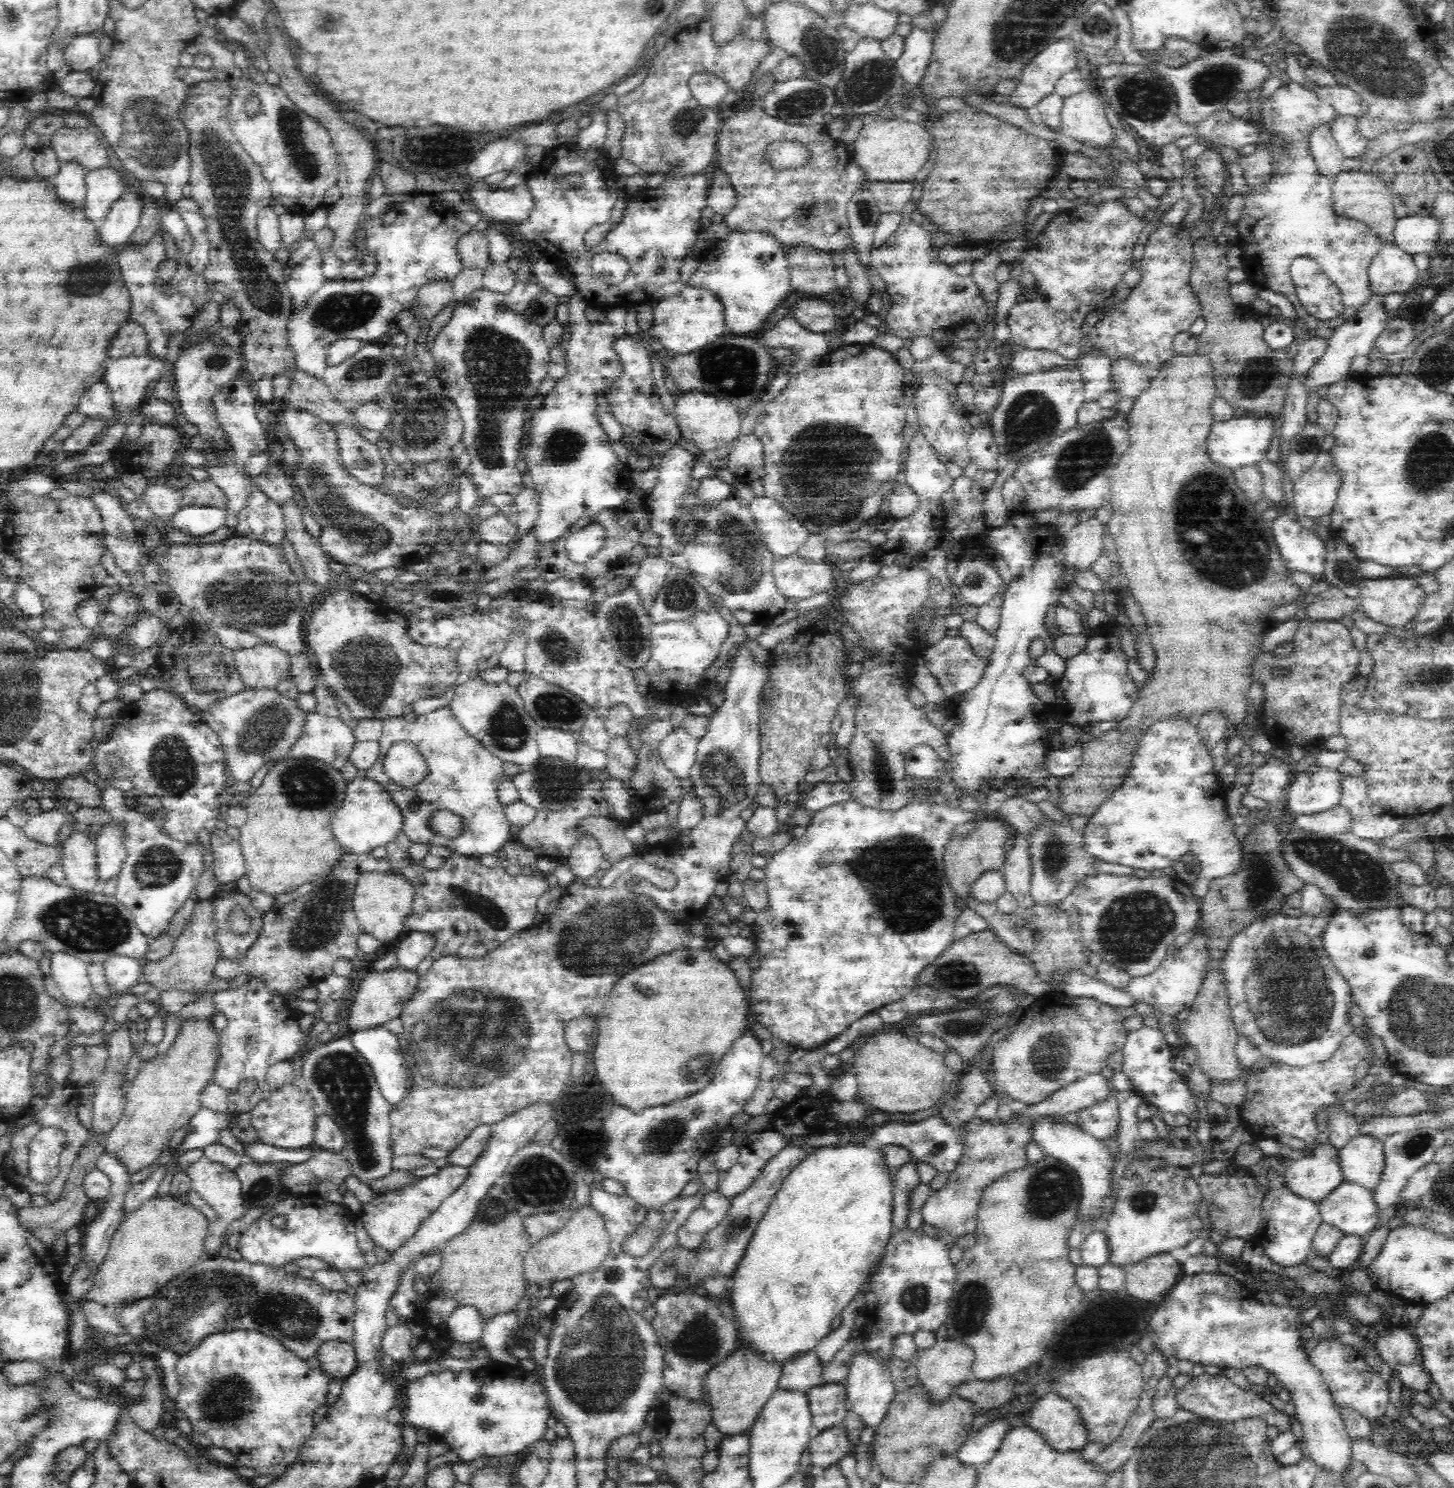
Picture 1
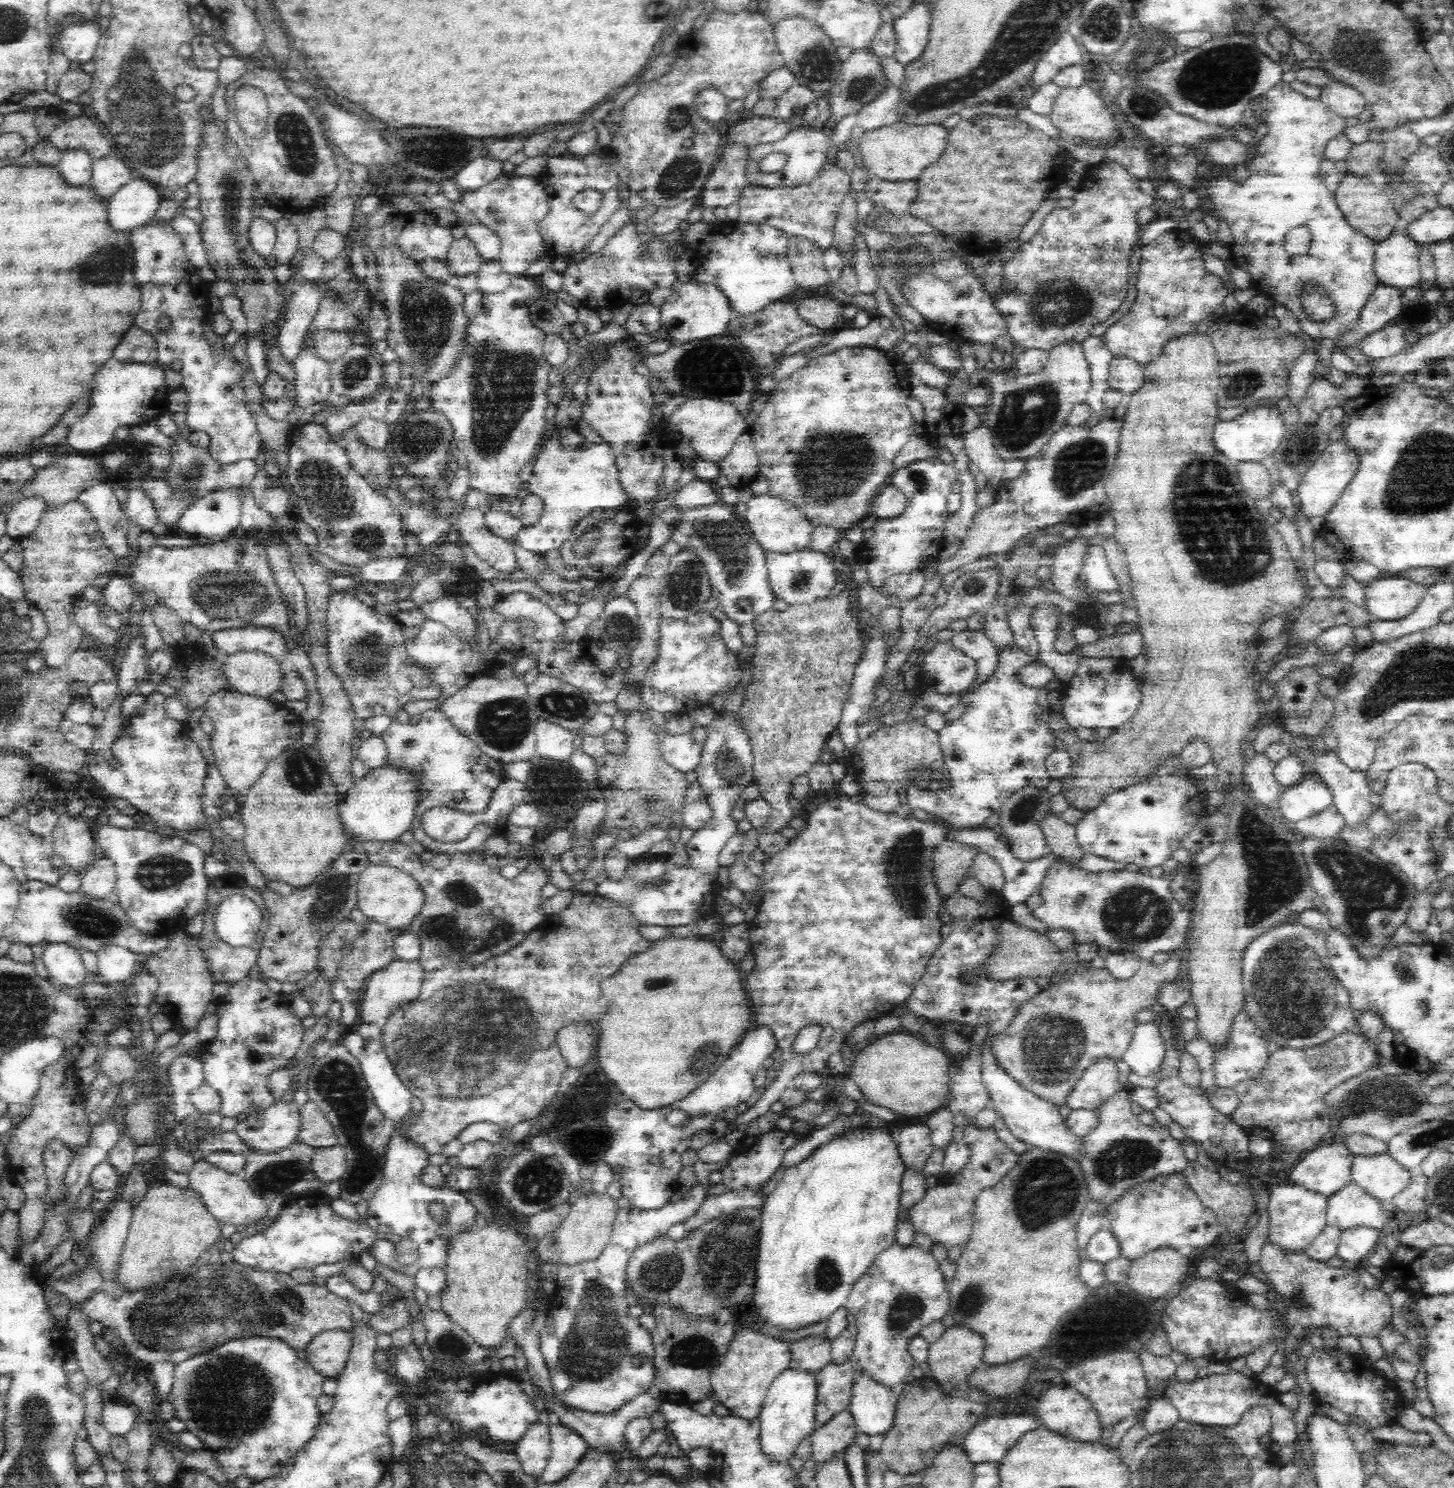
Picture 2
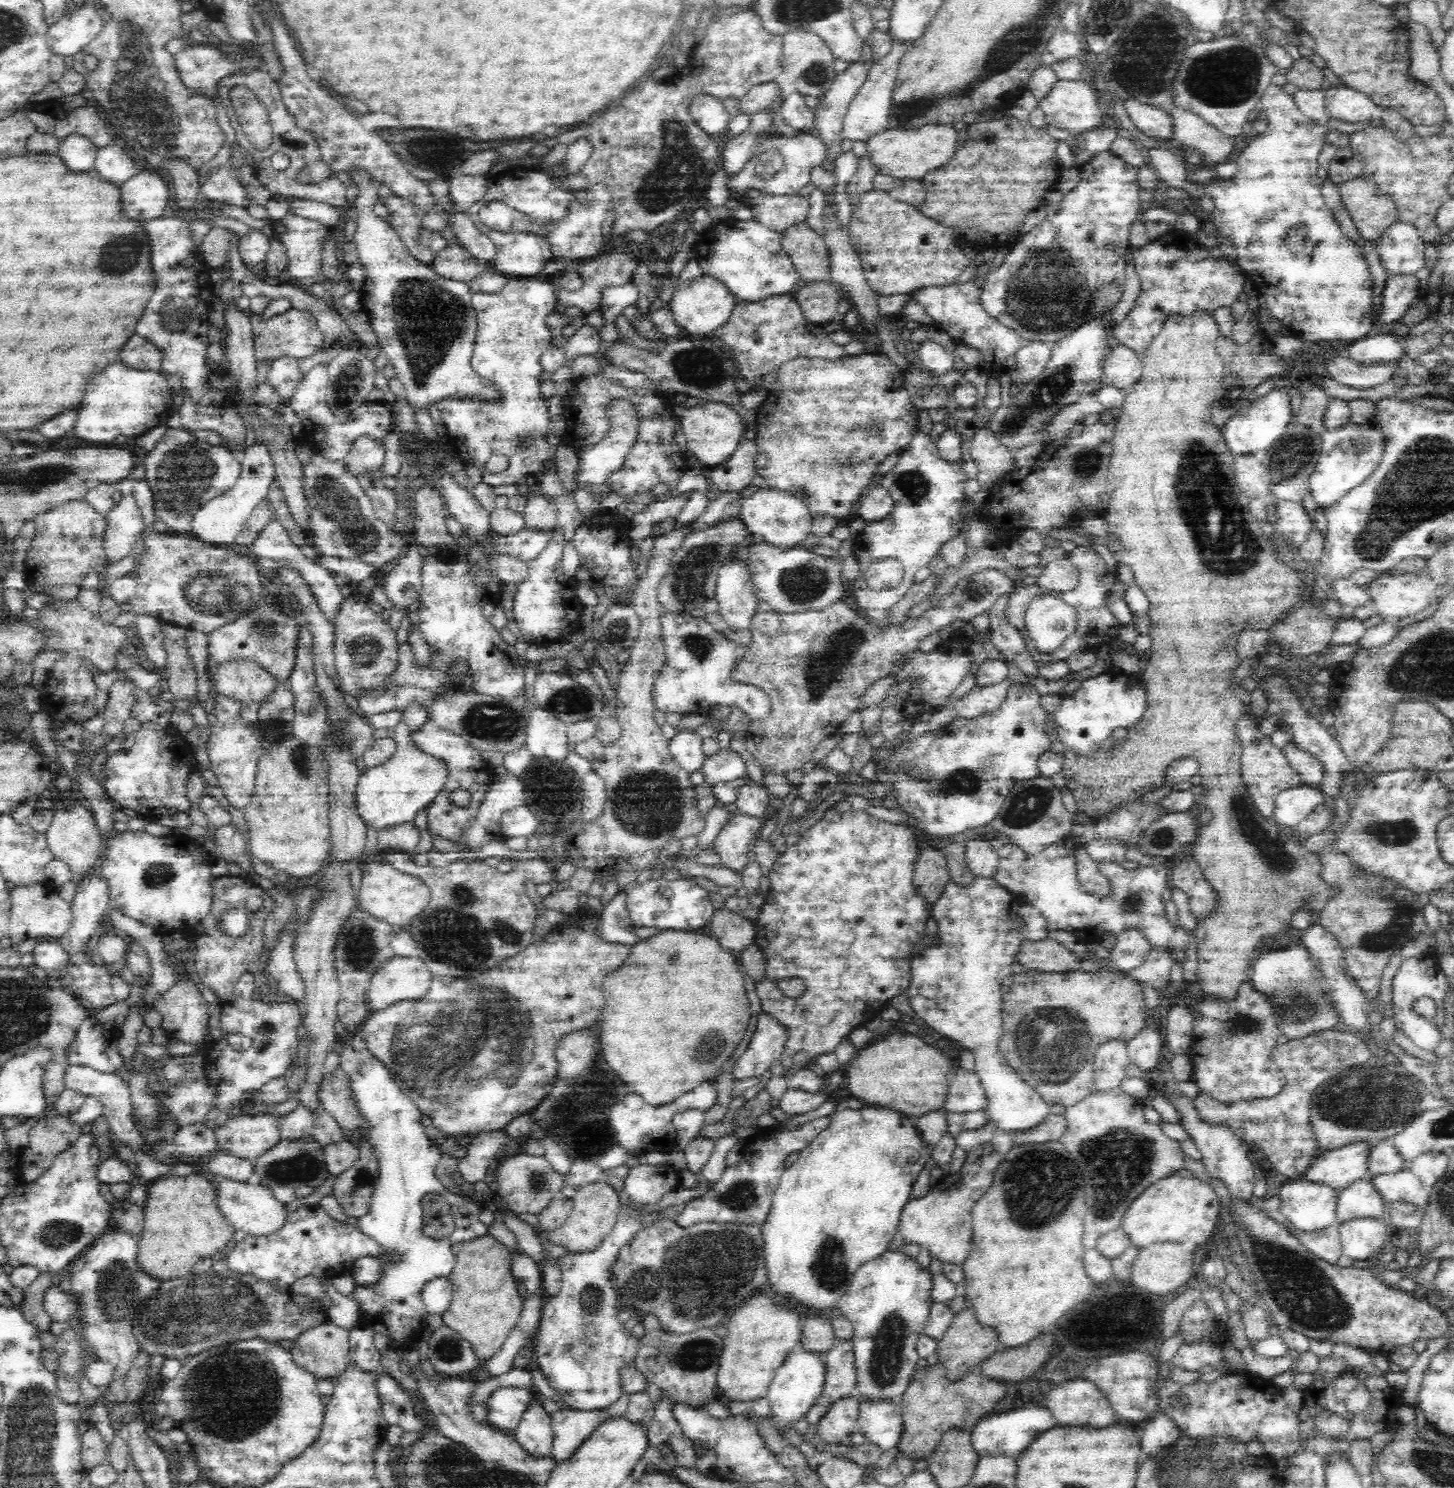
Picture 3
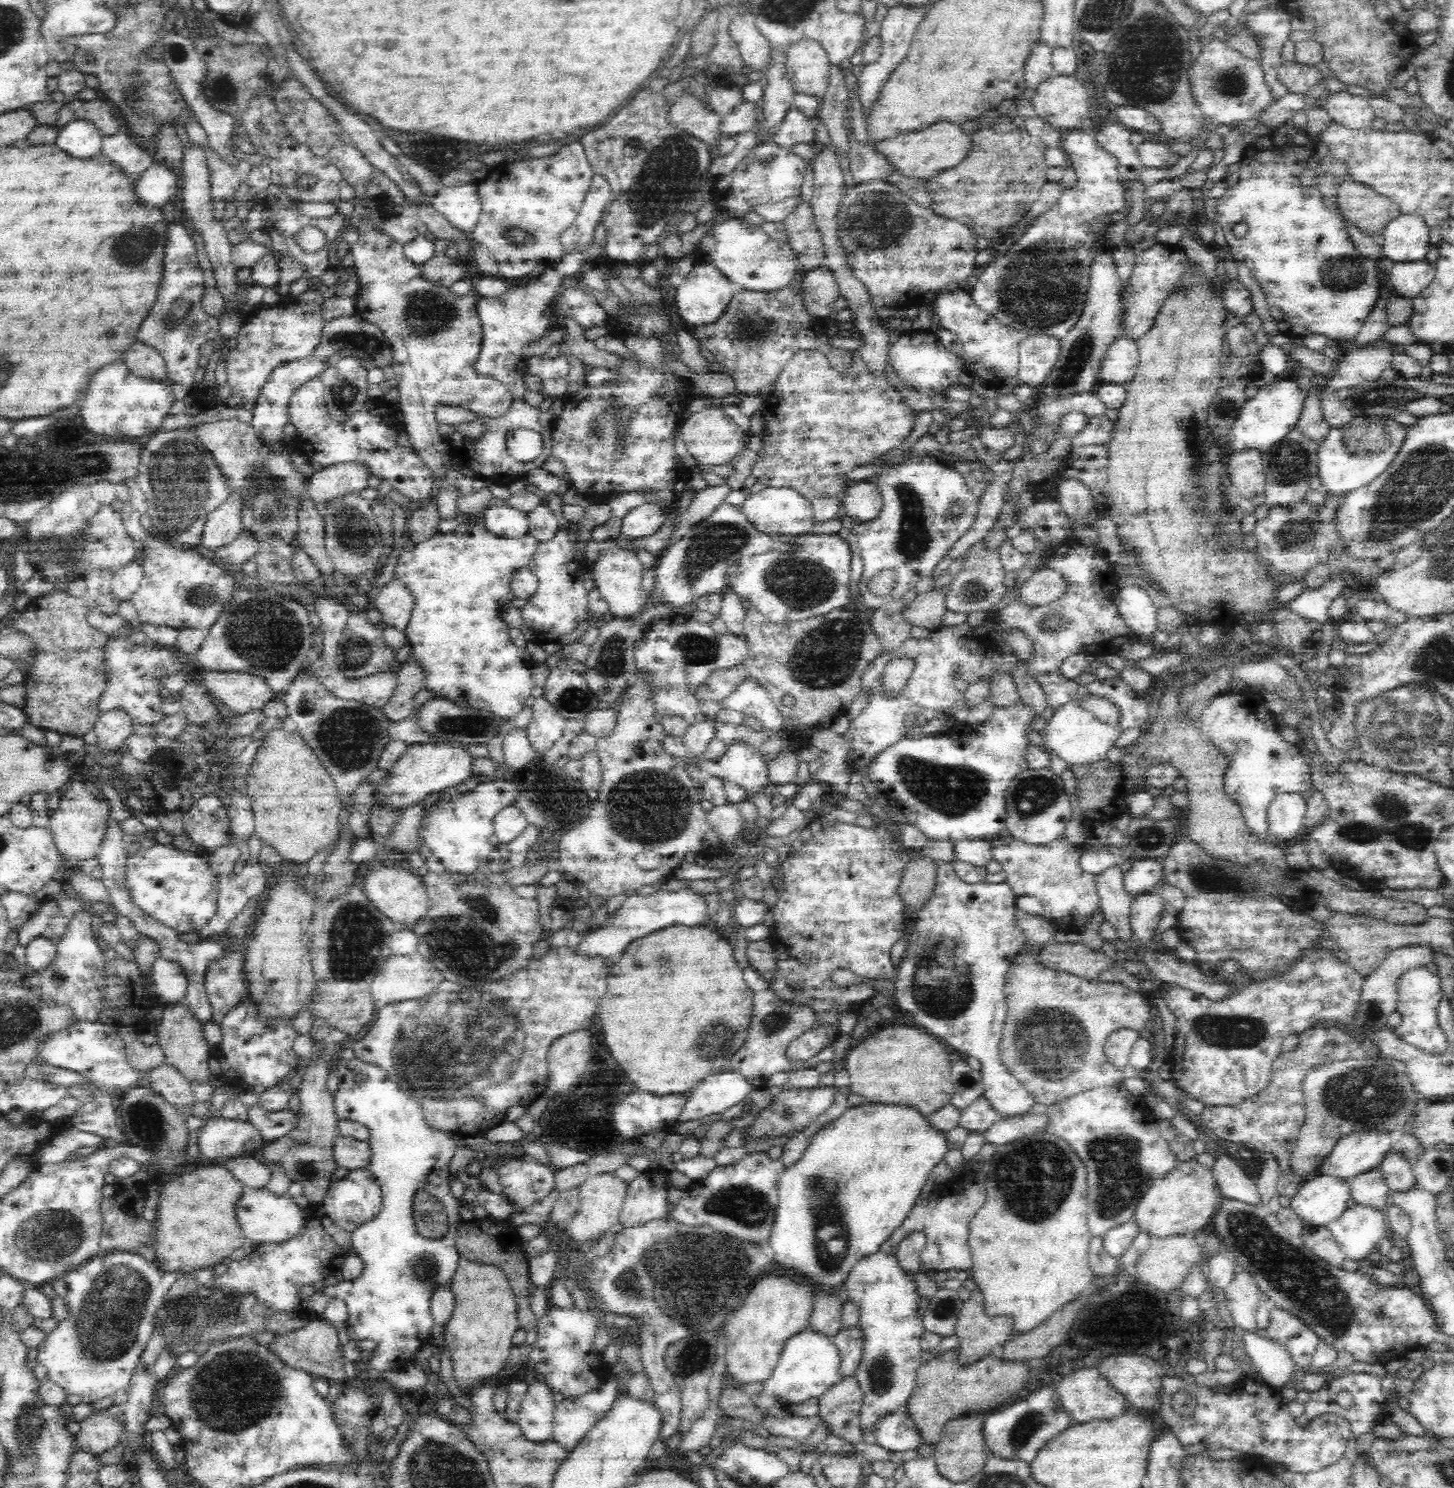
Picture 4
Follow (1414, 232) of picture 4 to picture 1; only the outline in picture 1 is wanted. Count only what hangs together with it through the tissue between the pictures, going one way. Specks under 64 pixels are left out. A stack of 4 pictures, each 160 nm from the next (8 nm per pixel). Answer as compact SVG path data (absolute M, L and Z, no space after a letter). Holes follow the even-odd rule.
M1392 240L1384 241L1371 260L1369 286L1374 295L1405 294L1418 286L1418 272L1413 255L1404 252Z

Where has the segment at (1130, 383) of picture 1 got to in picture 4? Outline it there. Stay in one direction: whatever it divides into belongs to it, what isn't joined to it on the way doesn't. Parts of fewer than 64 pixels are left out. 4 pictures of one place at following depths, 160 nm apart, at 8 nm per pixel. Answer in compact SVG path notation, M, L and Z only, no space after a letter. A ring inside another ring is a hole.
M1120 336L1108 346L1100 364L1099 378L1105 383L1125 385L1136 374L1138 350L1132 339Z

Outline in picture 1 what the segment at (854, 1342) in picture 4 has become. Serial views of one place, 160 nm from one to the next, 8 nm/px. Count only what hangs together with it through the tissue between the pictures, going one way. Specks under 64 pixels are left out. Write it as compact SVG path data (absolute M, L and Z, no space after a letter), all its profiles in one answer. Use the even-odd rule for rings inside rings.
M822 1382L808 1391L807 1395L813 1420L811 1438L816 1438L822 1430L843 1422L847 1413L845 1382Z

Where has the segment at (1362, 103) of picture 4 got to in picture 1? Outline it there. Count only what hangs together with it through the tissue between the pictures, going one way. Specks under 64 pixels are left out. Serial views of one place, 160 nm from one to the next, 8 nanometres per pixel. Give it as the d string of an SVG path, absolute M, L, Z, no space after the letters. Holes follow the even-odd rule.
M1315 85L1312 89L1322 100L1331 104L1338 115L1358 117L1362 115L1360 107L1360 95L1351 88L1344 85L1330 87L1319 87Z

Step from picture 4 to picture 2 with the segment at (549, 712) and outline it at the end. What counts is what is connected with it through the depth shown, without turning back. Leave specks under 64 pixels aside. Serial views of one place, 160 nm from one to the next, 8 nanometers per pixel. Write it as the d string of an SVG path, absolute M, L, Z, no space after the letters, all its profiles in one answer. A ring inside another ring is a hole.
M539 718L535 735L537 756L554 761L566 761L571 758L573 745L576 743L574 731Z

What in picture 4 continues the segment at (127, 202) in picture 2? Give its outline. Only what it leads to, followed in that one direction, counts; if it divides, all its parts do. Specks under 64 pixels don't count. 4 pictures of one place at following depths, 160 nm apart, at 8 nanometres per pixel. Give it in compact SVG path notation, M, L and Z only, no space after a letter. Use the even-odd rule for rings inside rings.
M155 163L136 182L138 198L150 207L164 207L165 204L177 200L179 193L178 177L165 165Z

